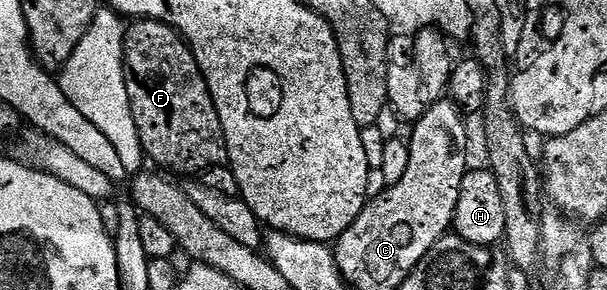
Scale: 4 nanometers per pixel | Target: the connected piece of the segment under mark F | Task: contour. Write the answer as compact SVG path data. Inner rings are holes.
M136 19L127 26L124 34L124 78L130 95L130 111L138 129L138 139L149 162L173 169L176 173L203 174L204 170L223 165L228 159L224 146L224 128L218 119L214 99L206 79L194 59L188 42L170 25L155 19Z

